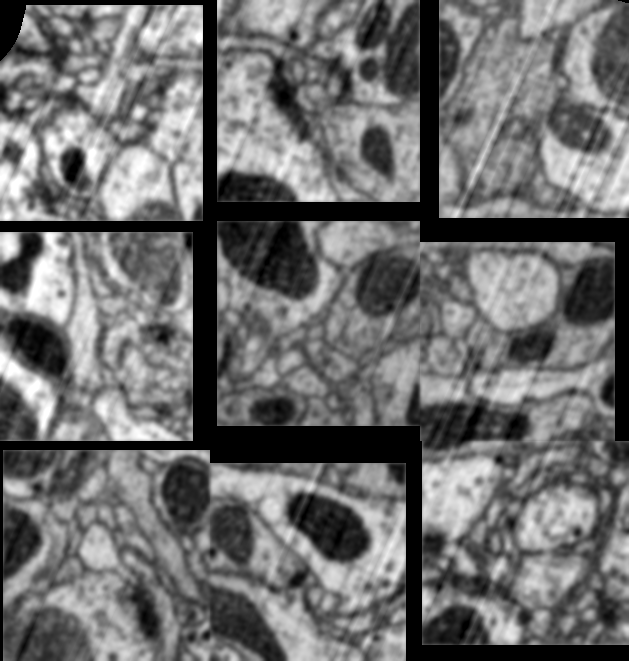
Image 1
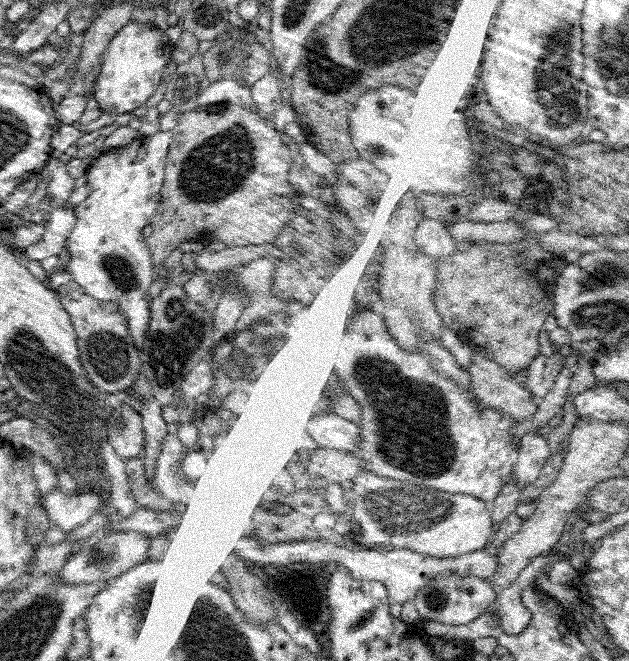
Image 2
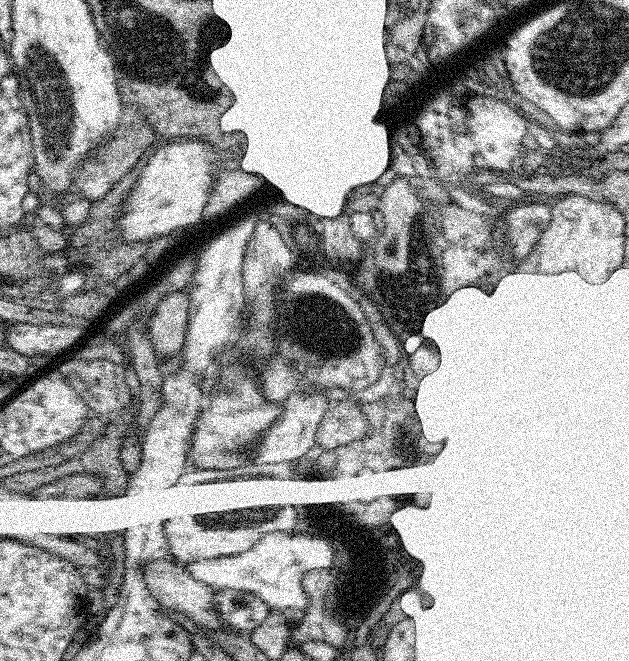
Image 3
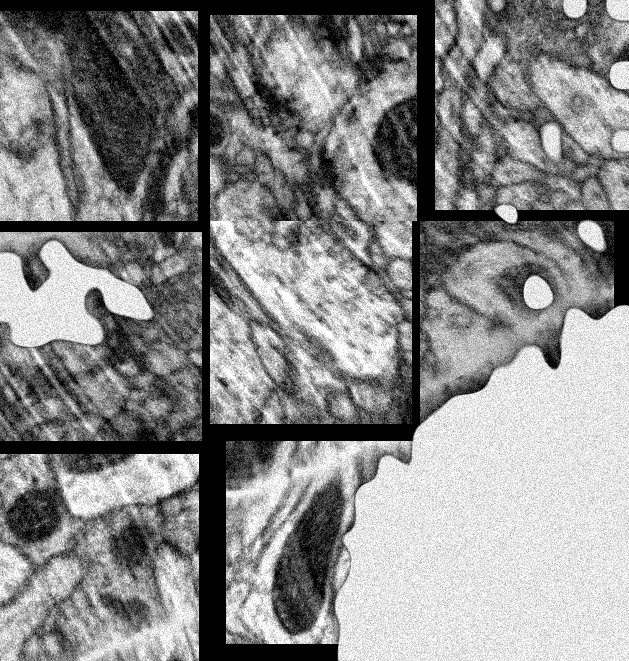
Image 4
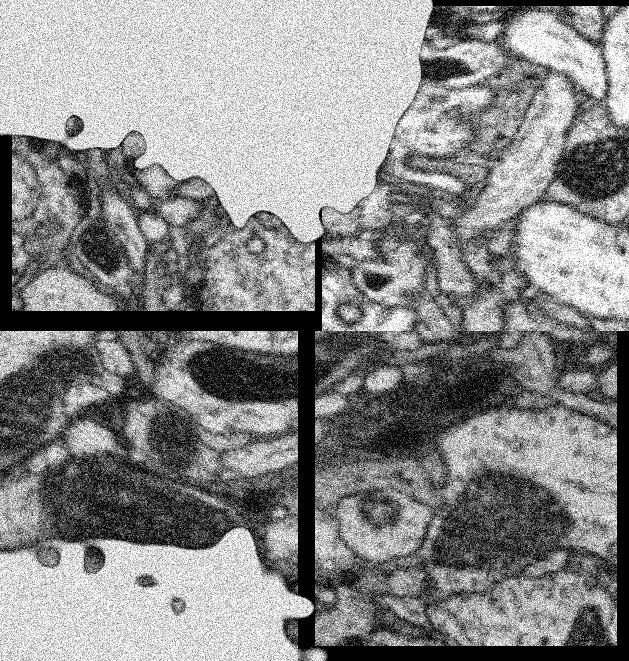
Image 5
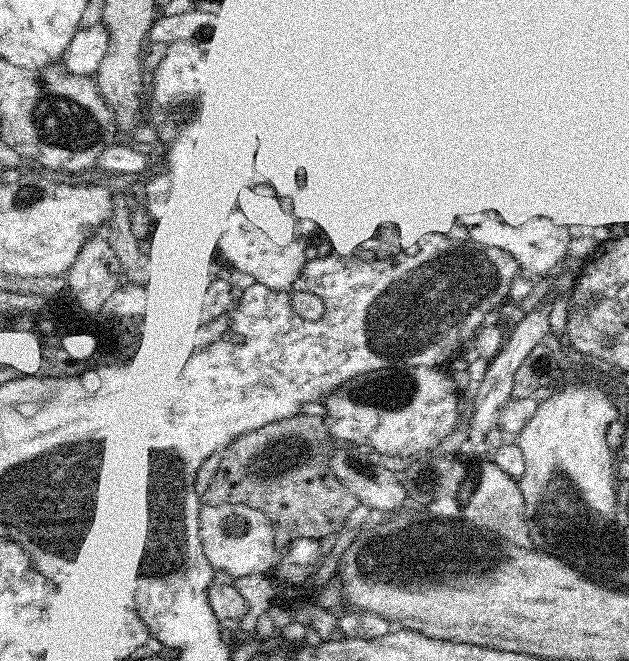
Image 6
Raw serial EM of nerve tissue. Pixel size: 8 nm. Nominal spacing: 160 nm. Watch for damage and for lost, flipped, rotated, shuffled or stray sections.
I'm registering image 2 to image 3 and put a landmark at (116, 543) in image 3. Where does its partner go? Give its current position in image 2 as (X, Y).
(534, 523)

